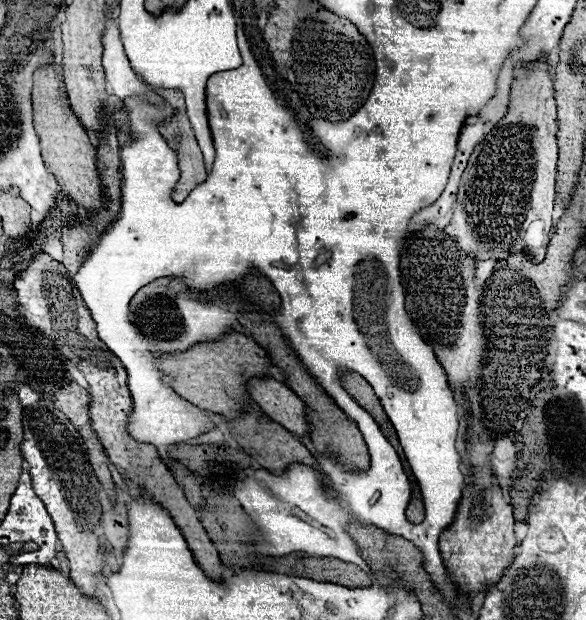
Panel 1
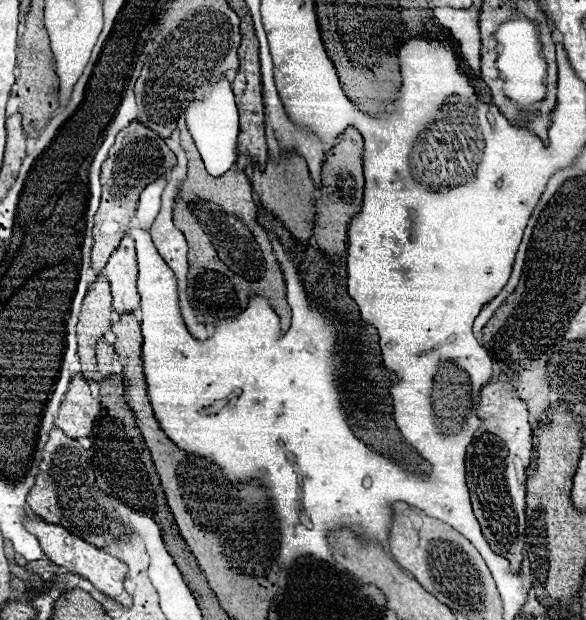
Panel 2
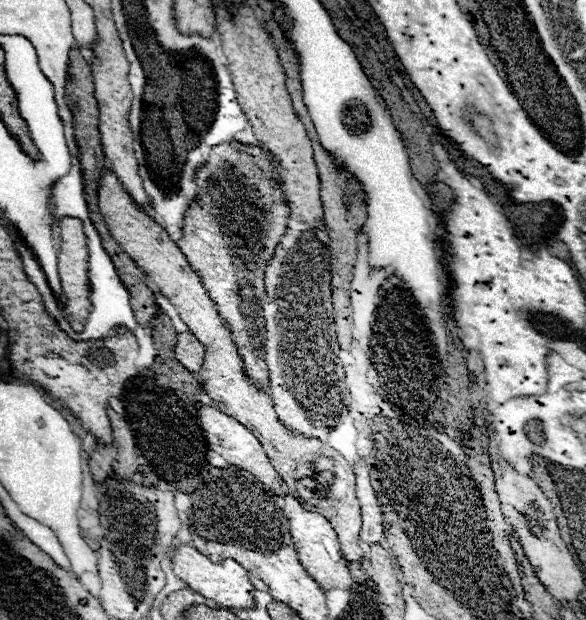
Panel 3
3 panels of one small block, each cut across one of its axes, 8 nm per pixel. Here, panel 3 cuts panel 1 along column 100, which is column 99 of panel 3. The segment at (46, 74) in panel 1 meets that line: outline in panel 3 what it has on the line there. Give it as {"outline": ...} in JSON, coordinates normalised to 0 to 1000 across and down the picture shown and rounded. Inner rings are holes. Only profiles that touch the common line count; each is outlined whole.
{"outline":[[[181,271],[174,281],[167,303],[167,329],[181,355],[181,365],[188,377],[198,384],[198,390],[205,390],[205,400],[239,429],[239,435],[246,435],[256,445],[266,465],[273,465],[273,471],[304,500],[307,513],[317,519],[324,535],[355,561],[345,594],[345,619],[362,648],[372,652],[386,668],[396,668],[396,674],[423,687],[423,694],[437,700],[451,729],[464,742],[471,761],[478,761],[481,774],[495,781],[491,784],[495,797],[522,823],[543,826],[553,835],[560,835],[560,842],[577,861],[587,900],[594,906],[614,903],[621,894],[618,884],[611,881],[618,835],[614,835],[614,813],[608,803],[608,771],[601,752],[587,742],[587,735],[577,726],[570,726],[556,713],[543,706],[526,706],[519,700],[505,700],[474,677],[457,626],[433,623],[420,606],[413,574],[396,548],[396,535],[389,523],[375,513],[369,490],[358,484],[341,448],[331,442],[331,435],[324,432],[304,397],[287,384],[283,371],[276,371],[253,345],[232,335],[232,329],[208,306],[208,297],[198,290],[188,271]]]}

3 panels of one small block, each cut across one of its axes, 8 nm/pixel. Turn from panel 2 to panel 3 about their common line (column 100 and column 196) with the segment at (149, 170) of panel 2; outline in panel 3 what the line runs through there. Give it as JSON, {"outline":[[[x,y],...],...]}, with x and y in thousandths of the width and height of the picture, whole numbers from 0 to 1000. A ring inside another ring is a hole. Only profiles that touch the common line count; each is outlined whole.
{"outline":[[[372,232],[358,242],[355,261],[338,271],[334,294],[341,294],[341,323],[324,329],[314,345],[314,368],[304,390],[304,400],[314,406],[328,435],[341,439],[345,458],[365,490],[372,494],[375,510],[389,519],[396,532],[396,545],[406,555],[406,565],[416,577],[416,594],[430,616],[444,623],[457,623],[457,590],[451,581],[454,571],[454,526],[451,526],[451,503],[447,503],[447,481],[451,468],[451,442],[457,419],[471,406],[478,384],[491,365],[495,332],[488,329],[481,310],[481,290],[474,287],[474,261],[464,255],[457,242],[447,235],[423,235],[420,245],[410,242],[410,232]]]}

